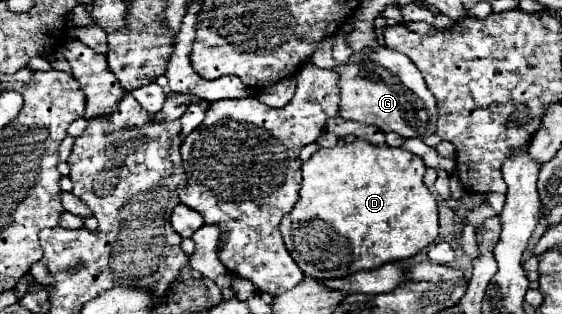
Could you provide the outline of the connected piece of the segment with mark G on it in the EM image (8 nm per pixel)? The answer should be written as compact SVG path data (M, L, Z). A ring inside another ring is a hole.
M376 45L376 47L368 47L364 51L352 53L352 57L342 65L336 67L340 81L340 115L344 119L350 121L358 121L358 123L368 123L368 125L376 125L382 131L394 131L400 137L426 137L434 133L434 125L436 125L436 101L434 95L428 91L420 71L416 69L416 65L402 53L392 51L388 47Z

